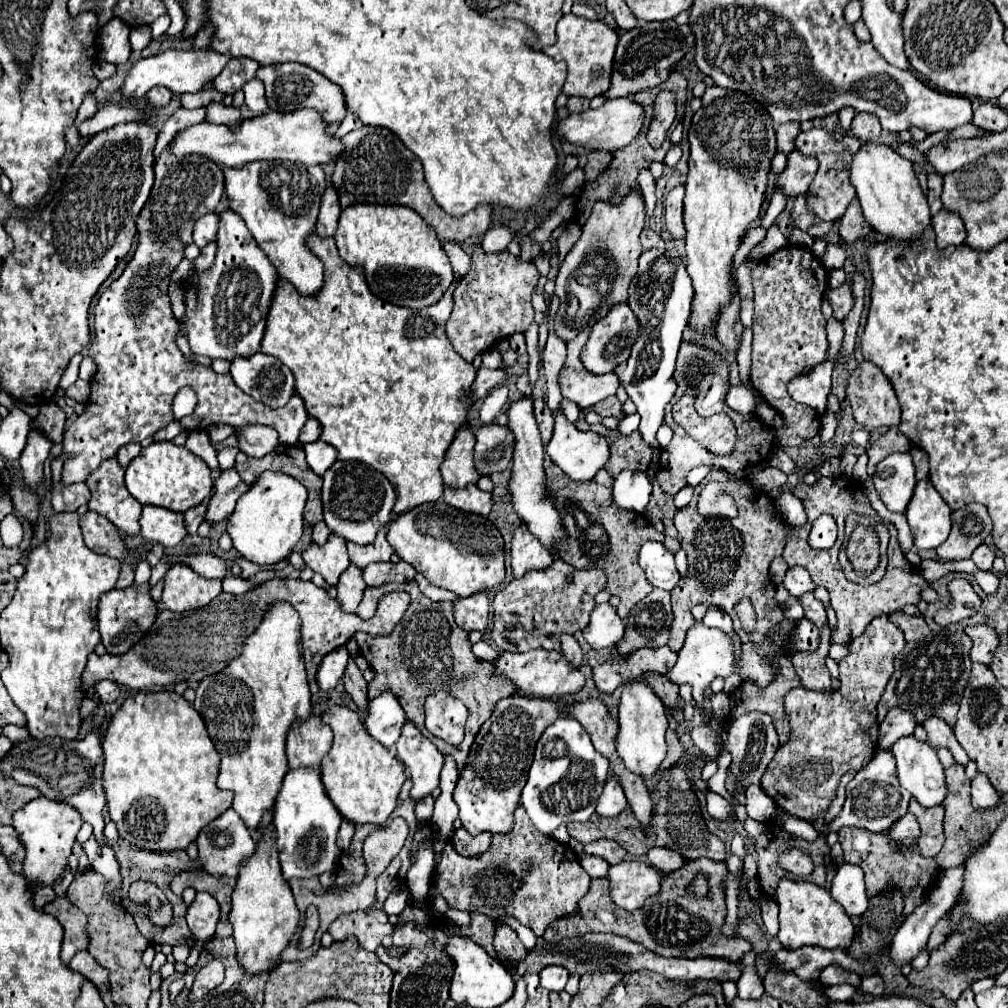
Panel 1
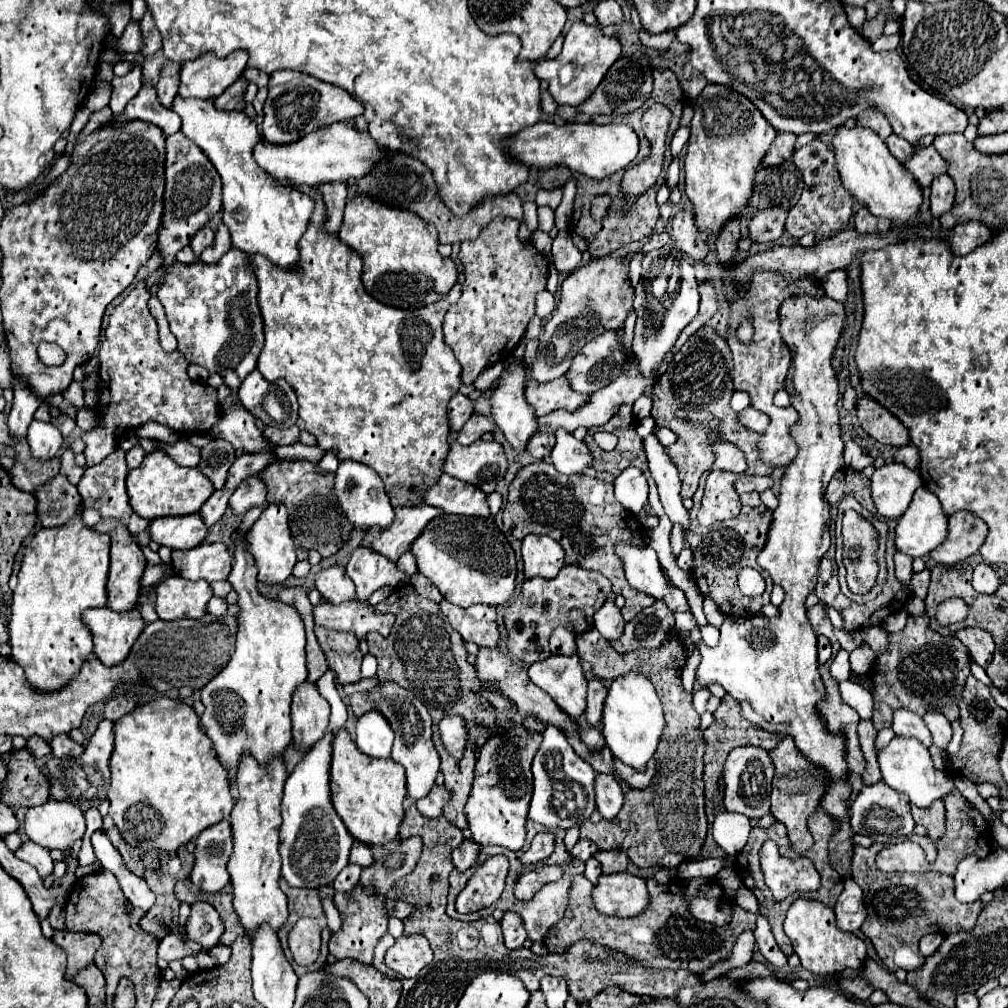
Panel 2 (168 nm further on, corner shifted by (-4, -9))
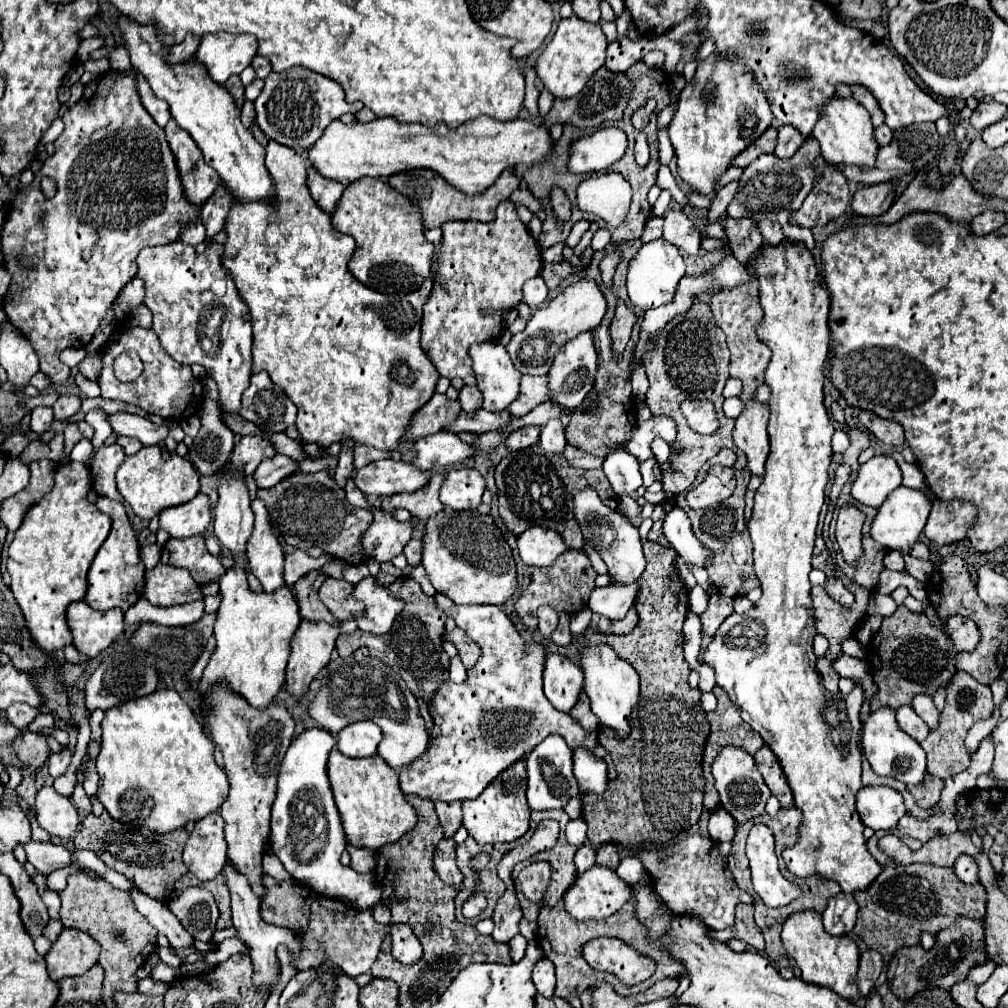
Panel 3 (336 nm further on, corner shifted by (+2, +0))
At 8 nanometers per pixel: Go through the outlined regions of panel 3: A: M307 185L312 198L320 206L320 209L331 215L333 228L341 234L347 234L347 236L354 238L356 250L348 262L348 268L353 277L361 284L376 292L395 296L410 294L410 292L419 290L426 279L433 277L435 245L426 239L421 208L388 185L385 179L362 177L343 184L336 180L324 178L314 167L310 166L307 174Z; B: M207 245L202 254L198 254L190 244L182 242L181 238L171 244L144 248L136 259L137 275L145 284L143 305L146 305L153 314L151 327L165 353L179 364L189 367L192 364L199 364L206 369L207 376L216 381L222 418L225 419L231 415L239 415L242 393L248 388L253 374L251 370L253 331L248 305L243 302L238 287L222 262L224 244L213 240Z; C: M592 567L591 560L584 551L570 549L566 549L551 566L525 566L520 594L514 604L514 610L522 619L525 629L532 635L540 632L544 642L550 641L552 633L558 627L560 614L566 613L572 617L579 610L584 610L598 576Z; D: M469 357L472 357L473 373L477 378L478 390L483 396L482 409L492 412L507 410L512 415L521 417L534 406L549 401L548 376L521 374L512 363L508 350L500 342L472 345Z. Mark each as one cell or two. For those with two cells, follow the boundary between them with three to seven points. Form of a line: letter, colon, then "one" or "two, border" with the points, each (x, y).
A: two, border (345, 184), (337, 201), (337, 207), (331, 215)
B: one
C: two, border (560, 613), (549, 605), (542, 605), (537, 610), (536, 615), (537, 632)
D: two, border (523, 375), (519, 382), (518, 397), (507, 409)

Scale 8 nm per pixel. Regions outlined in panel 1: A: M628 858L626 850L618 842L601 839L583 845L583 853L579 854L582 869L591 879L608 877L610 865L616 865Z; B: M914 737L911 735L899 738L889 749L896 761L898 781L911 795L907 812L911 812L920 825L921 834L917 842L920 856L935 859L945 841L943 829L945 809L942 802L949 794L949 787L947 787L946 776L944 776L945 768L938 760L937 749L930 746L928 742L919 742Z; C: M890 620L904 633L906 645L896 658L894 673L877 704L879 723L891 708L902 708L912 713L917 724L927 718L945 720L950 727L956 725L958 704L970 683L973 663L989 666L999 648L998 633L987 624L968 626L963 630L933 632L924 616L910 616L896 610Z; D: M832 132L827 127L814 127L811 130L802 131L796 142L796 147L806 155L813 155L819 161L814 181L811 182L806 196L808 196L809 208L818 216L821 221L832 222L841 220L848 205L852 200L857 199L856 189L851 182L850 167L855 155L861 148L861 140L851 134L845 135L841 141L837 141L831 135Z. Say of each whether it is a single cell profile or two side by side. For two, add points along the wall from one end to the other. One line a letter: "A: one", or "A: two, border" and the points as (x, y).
A: two, border (583, 853), (598, 855), (611, 864)
B: two, border (911, 797), (925, 807), (941, 805)
C: two, border (963, 630), (970, 638), (972, 645), (969, 655), (973, 662)
D: one

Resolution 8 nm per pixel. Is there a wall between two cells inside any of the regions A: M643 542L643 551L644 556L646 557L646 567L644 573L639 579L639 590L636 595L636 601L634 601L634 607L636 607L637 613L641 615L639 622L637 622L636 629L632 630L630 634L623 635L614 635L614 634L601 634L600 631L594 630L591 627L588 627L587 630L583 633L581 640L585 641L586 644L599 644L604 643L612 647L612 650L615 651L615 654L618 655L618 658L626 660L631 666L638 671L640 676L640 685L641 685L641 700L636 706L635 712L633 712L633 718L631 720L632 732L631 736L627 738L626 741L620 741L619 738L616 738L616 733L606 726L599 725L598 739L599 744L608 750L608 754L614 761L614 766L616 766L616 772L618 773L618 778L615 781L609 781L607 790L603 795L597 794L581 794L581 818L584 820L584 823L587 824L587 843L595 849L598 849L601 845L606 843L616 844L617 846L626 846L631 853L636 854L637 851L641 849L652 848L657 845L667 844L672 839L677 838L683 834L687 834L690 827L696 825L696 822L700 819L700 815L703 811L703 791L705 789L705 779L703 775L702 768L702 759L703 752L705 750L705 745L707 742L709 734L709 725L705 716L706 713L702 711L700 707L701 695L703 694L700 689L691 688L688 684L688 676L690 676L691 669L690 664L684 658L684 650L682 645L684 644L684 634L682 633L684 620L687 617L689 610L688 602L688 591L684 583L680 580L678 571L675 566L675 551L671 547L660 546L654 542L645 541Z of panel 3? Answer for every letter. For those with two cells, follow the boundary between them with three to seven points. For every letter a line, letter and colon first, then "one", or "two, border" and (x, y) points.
A: one

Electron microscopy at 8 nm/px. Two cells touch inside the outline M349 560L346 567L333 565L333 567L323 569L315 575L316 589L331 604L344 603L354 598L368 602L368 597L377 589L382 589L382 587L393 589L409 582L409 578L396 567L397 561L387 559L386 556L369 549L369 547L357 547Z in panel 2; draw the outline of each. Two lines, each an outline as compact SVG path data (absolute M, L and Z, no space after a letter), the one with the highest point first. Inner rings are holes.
M357 547L346 565L346 574L354 582L356 598L368 602L368 597L377 589L401 587L409 578L396 567L397 561L369 549Z
M333 565L315 575L315 587L331 604L344 603L356 598L356 589L346 568Z

